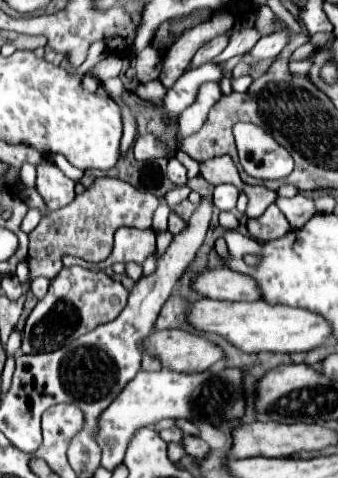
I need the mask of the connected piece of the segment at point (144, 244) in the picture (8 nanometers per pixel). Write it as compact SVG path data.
M119 228L115 232L115 246L113 246L113 252L111 256L101 262L101 264L91 264L91 262L85 262L85 260L79 260L77 256L63 256L63 266L83 266L83 268L95 268L95 270L107 270L111 268L115 262L137 262L137 264L143 264L143 260L155 252L155 232L149 228L149 230L139 230L139 228Z

